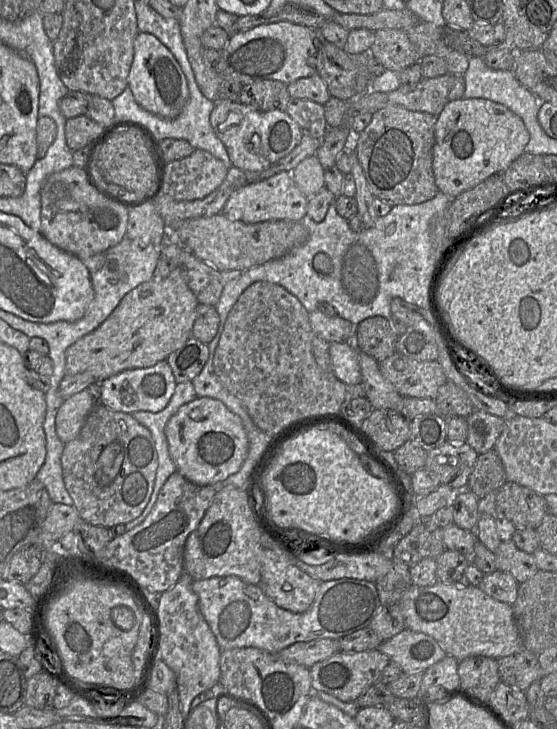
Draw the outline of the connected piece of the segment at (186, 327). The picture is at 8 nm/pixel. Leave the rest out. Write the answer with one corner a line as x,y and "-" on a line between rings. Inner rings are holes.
175,268
162,280
152,278
138,285
121,299
99,327
66,349
65,375
89,372
94,375
97,382
100,382
123,370
154,366
159,361
165,360
170,353
180,348
192,337
191,330
198,303
179,268

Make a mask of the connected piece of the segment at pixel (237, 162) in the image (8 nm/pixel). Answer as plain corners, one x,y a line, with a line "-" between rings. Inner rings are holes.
219,101
215,102
214,108
210,114
210,123
217,137
226,147
231,165
244,171
260,172
266,170
270,165
276,163
281,158
288,155
301,141
303,132
299,125
282,110
258,111
239,101
-
253,137
260,139
260,149
251,142

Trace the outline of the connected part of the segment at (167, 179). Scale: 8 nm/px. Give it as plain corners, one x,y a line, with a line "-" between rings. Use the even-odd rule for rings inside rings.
195,149
189,156
166,165
162,194
177,201
203,199
216,190
224,181
229,168
211,153

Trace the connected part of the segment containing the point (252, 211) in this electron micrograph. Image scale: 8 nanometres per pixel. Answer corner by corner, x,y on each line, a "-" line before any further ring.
279,172
267,179
245,185
228,198
221,213
244,223
271,220
306,221
307,198
297,187
291,172

